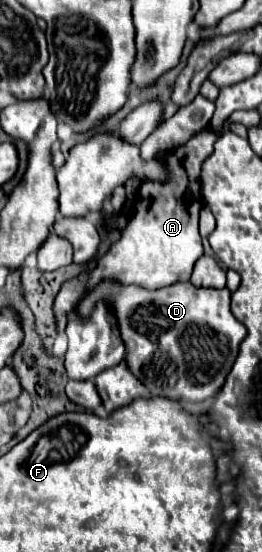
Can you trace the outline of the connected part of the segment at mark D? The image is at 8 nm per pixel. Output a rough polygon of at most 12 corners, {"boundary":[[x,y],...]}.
{"boundary":[[104,282],[132,374],[202,402],[246,328],[228,288]]}

